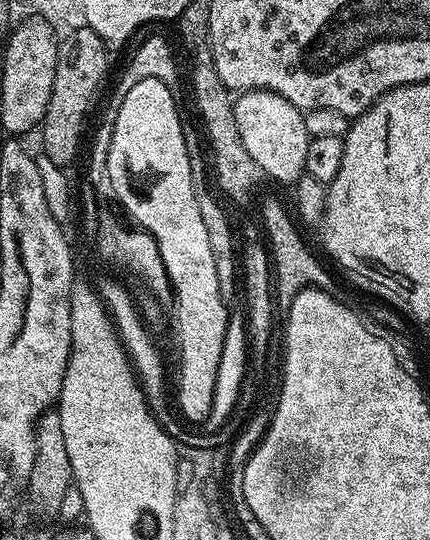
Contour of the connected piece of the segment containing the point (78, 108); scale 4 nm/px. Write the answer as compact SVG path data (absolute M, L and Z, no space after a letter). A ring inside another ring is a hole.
M89 27L75 29L57 44L55 57L55 85L51 85L51 101L47 101L47 113L39 128L43 154L57 167L68 168L68 163L81 147L81 130L85 127L85 114L105 79L109 67L110 48Z

